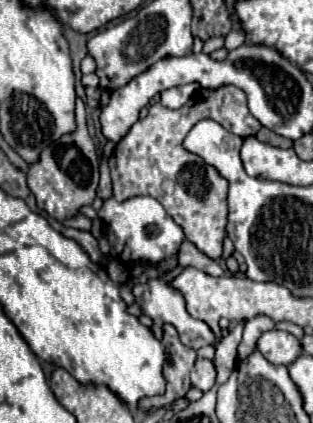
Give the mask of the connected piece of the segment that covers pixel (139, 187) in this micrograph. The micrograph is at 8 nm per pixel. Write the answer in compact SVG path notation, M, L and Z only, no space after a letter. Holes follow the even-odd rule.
M224 85L218 89L200 89L192 95L190 103L186 103L186 107L180 107L178 111L154 103L148 115L136 121L126 133L126 137L116 145L108 167L116 201L126 201L138 195L156 197L168 211L168 215L184 229L186 239L192 241L198 251L202 251L210 259L218 259L222 255L222 241L226 237L228 223L228 181L212 165L206 165L198 155L186 151L182 145L186 133L200 119L214 119L224 129L234 131L240 137L256 135L262 127L248 111L246 93L242 89L234 85ZM168 181L180 181L184 187L172 187L168 185Z

